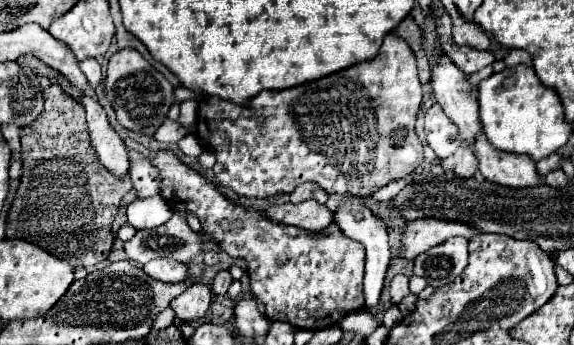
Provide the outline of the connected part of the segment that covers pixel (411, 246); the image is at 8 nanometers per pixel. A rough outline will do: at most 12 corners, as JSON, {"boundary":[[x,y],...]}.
{"boundary":[[422,218],[408,224],[402,258],[442,244],[446,238],[482,234],[466,222]]}

